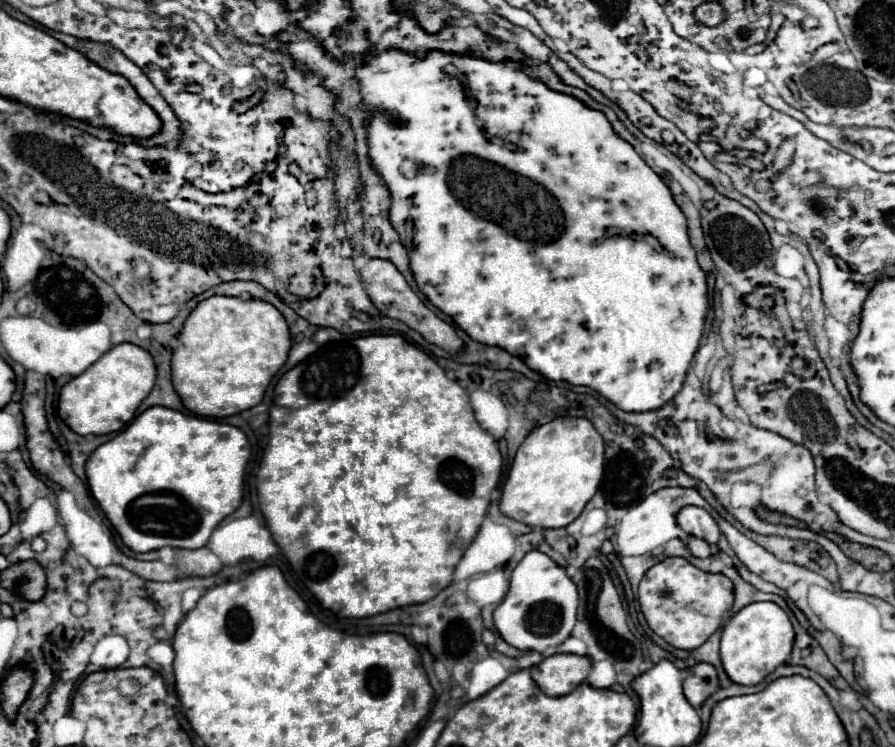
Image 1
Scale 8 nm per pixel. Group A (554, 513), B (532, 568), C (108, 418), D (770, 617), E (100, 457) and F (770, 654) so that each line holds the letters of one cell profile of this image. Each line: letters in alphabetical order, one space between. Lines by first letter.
A
B
C
D F
E

